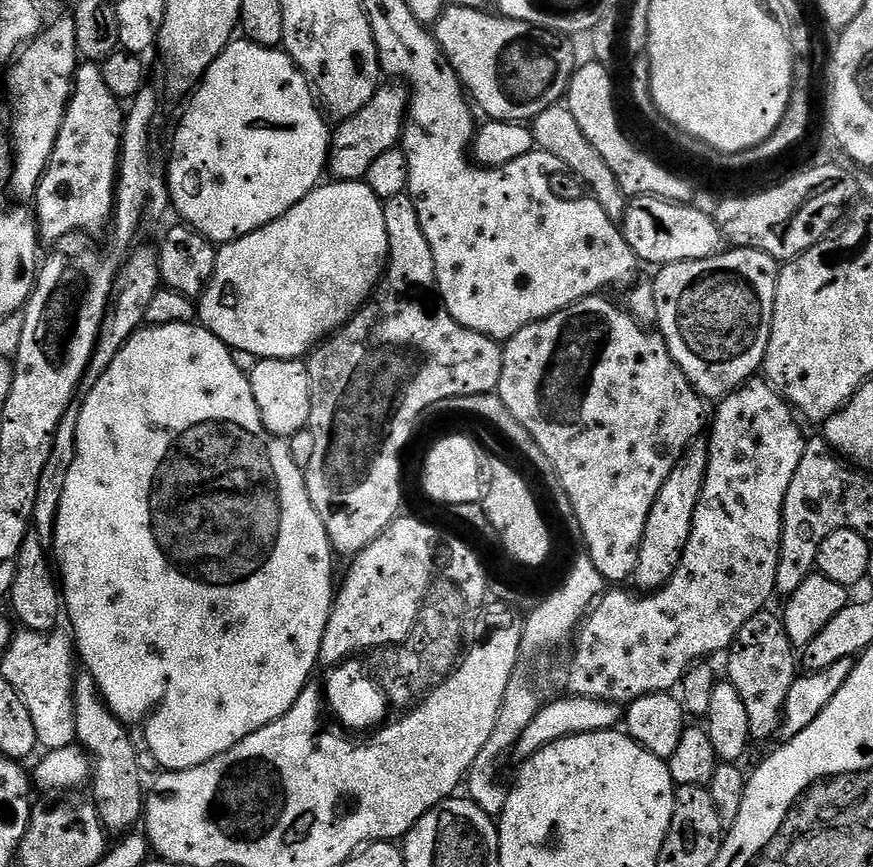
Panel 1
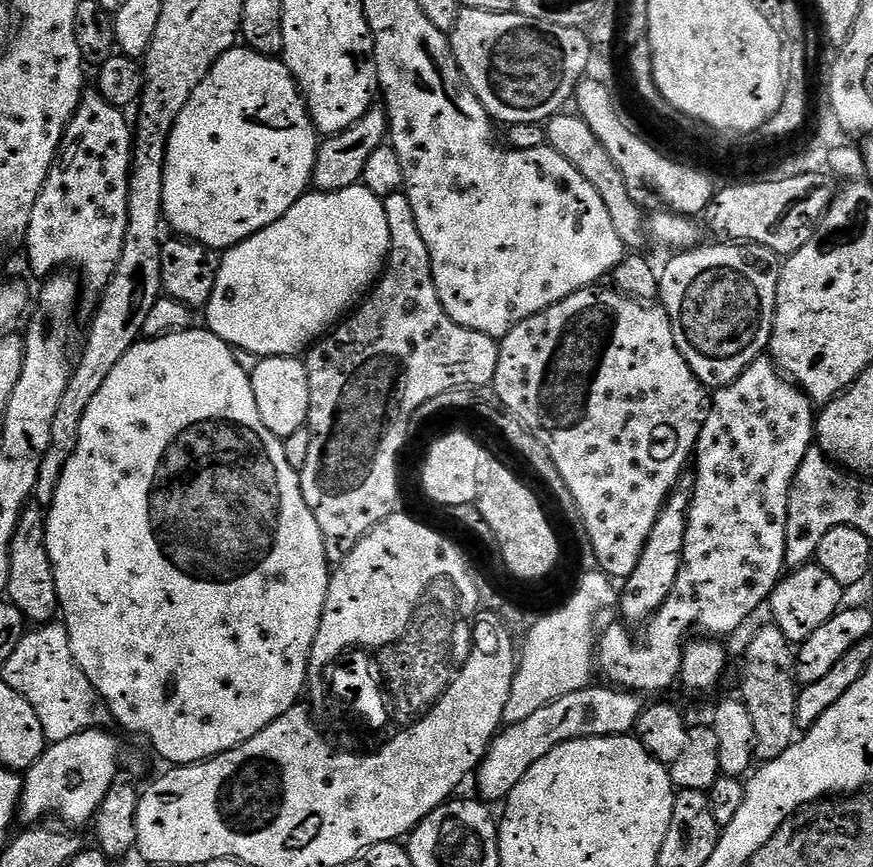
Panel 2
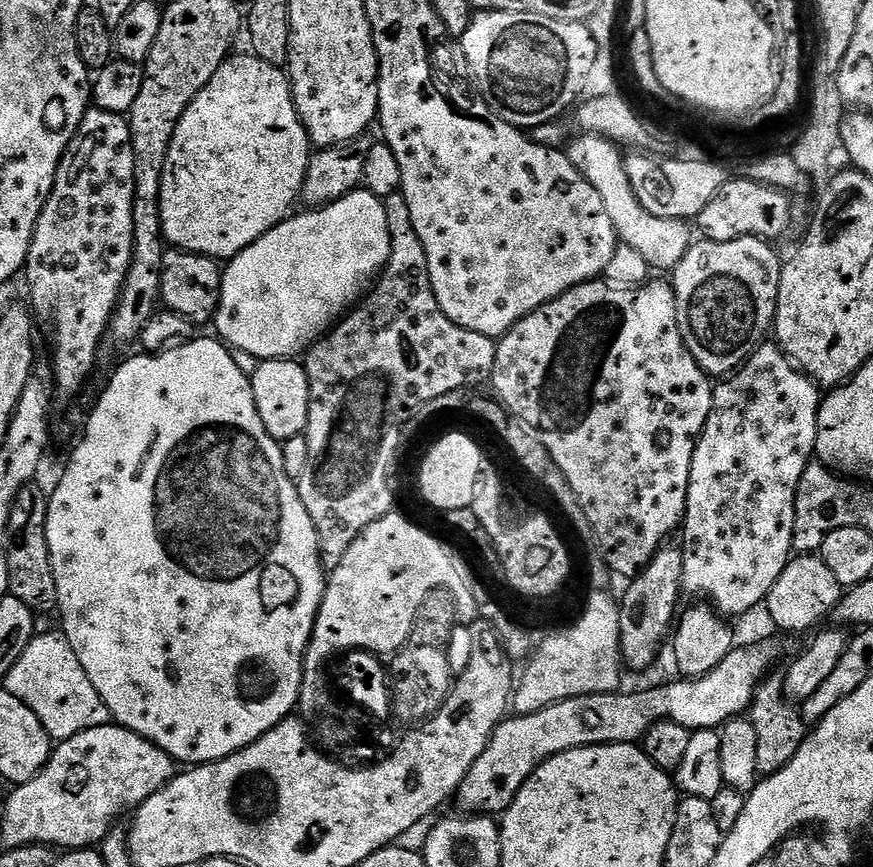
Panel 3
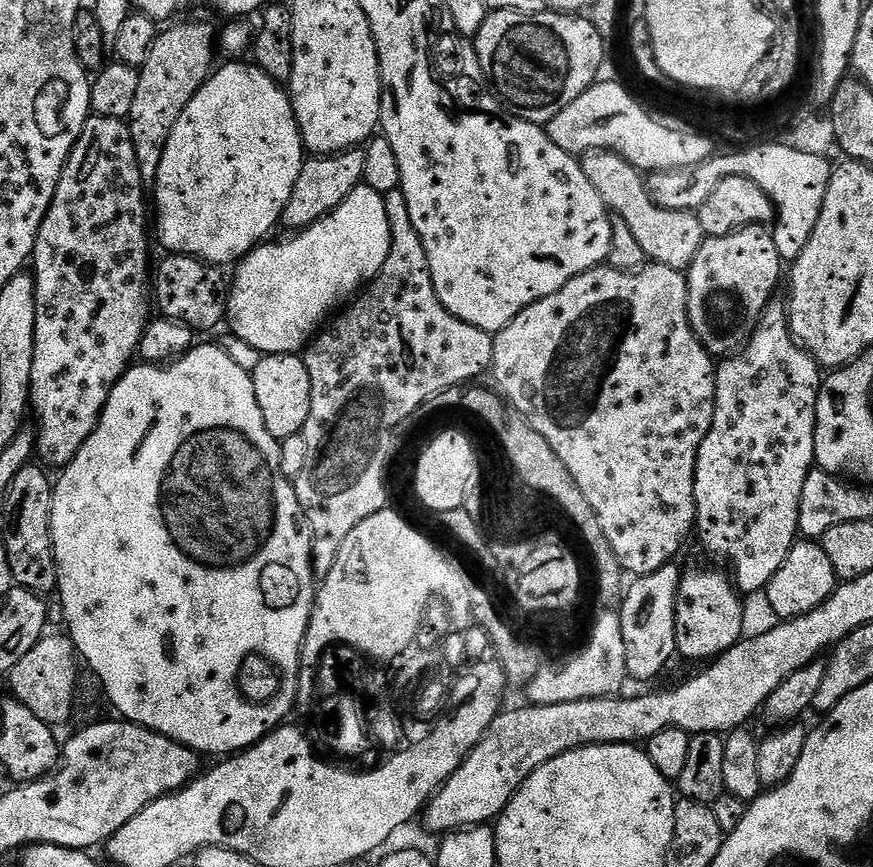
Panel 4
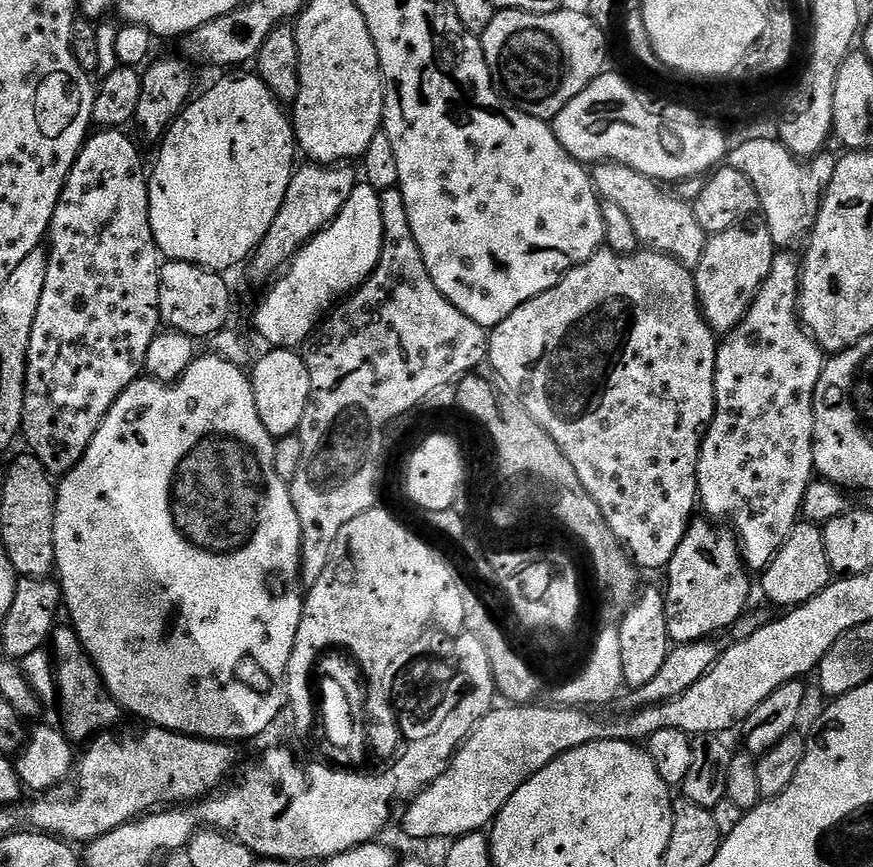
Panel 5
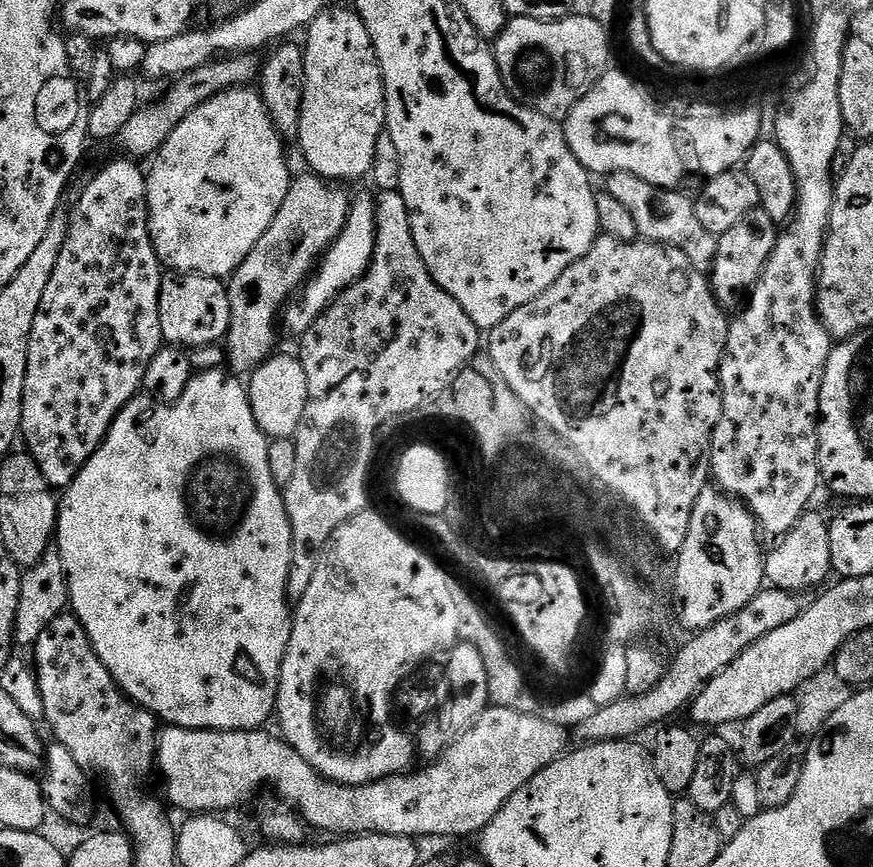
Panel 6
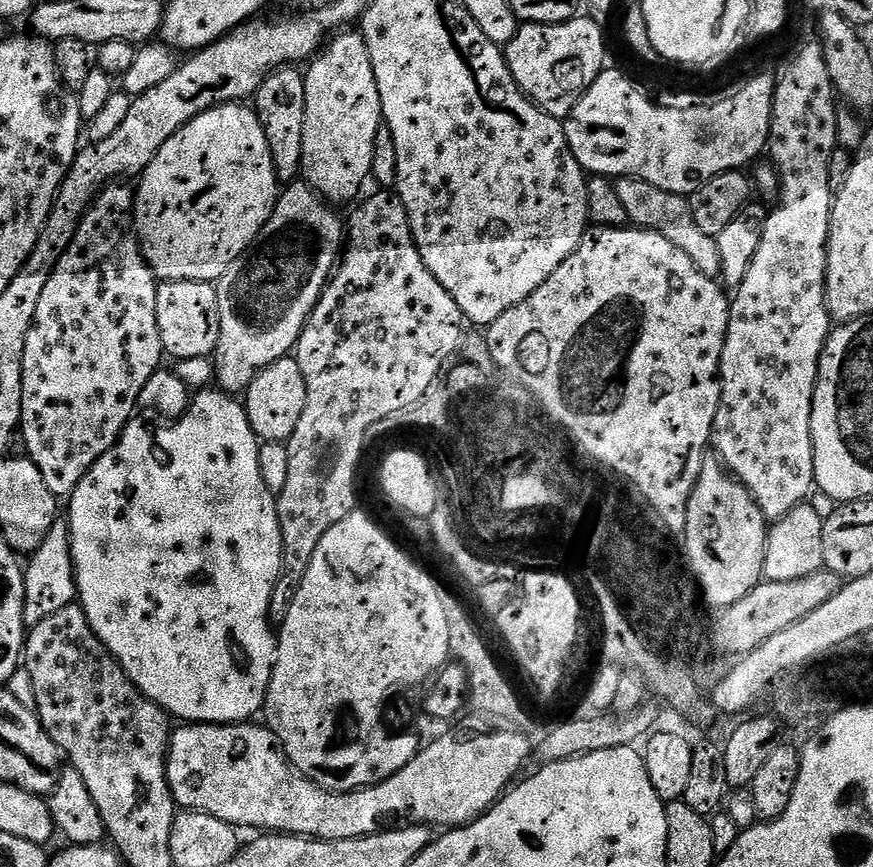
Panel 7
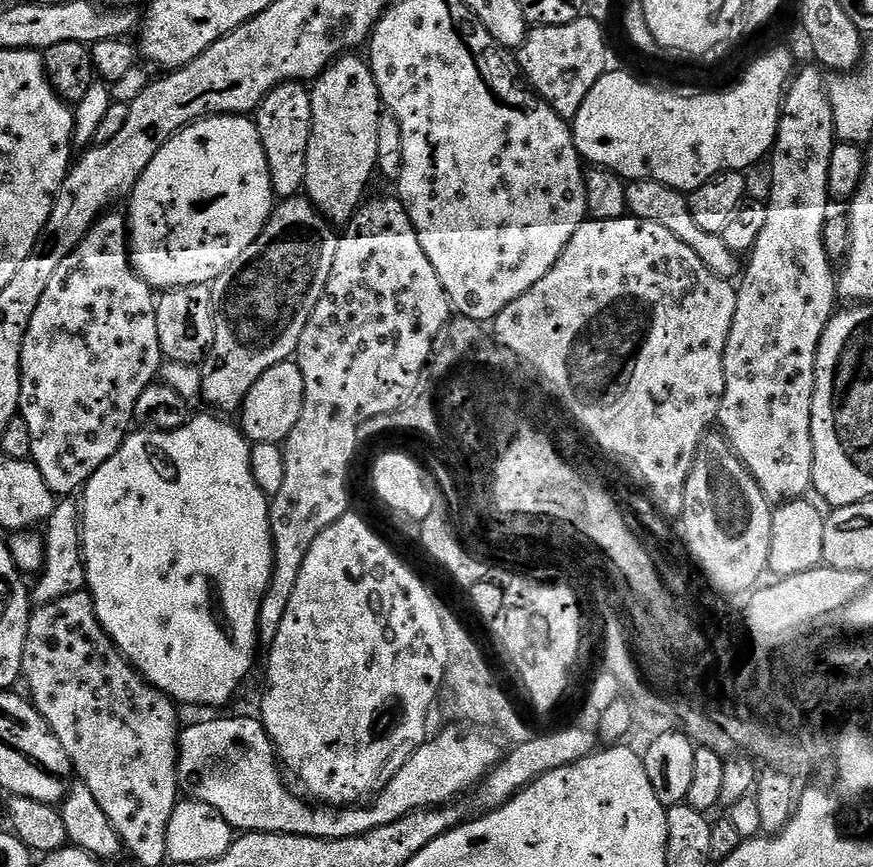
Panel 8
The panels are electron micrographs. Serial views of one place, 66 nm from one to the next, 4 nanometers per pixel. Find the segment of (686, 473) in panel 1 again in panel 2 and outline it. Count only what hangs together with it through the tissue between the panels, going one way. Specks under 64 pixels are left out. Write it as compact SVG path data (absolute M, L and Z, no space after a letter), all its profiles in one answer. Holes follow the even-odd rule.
M688 478L681 479L676 485L676 489L665 502L664 509L658 514L658 522L654 522L654 530L650 530L650 538L646 538L646 546L642 550L642 558L638 558L638 566L634 574L630 574L619 589L618 612L625 616L623 619L629 625L647 625L653 614L662 607L666 598L670 598L674 590L674 582L684 561L688 508L692 504L692 486L693 481Z

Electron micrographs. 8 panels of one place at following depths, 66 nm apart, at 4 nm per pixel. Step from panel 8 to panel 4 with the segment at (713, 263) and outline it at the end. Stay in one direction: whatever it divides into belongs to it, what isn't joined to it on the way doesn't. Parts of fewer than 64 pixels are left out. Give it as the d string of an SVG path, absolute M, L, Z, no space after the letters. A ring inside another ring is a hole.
M613 152L583 153L580 165L586 178L590 178L590 186L598 190L609 213L622 218L622 222L630 226L630 231L634 233L634 239L638 241L645 257L651 263L670 266L670 270L687 273L706 238L702 222L698 222L695 211L666 210L658 206L650 198L640 169Z

